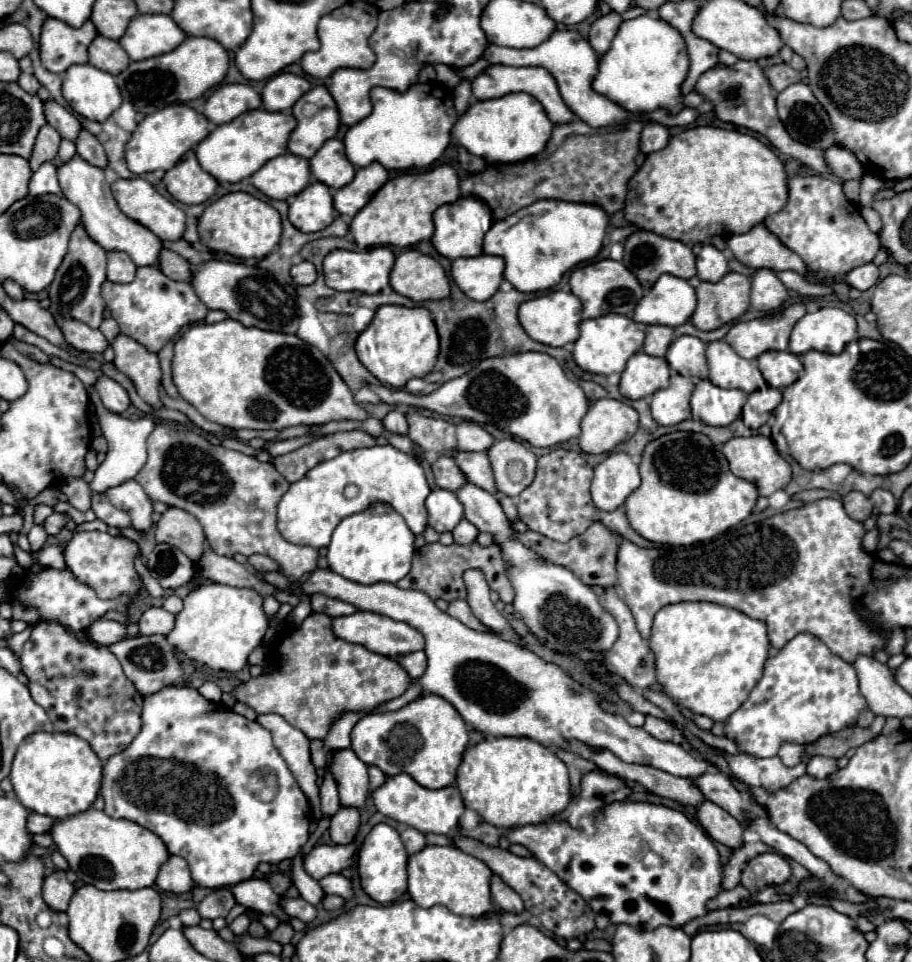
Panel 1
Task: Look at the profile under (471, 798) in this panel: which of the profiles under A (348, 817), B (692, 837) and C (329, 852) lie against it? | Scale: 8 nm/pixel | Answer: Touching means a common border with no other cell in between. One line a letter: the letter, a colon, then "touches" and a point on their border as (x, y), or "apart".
A: apart
B: touches (530, 823)
C: apart

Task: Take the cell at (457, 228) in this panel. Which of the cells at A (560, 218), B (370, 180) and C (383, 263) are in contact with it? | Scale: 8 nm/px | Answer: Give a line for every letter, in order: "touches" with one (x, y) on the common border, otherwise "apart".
A: touches (484, 235)
B: apart
C: apart

